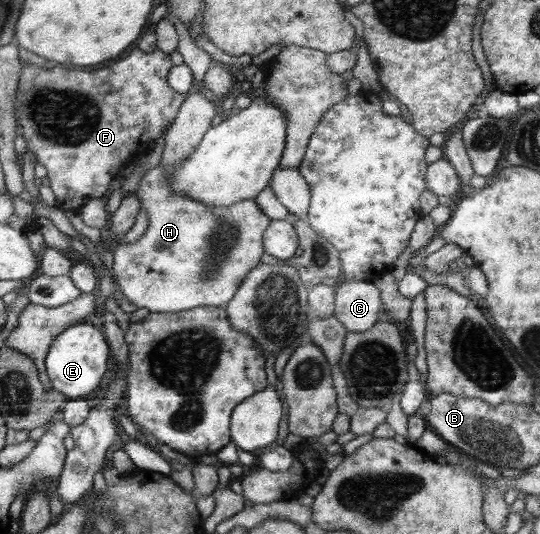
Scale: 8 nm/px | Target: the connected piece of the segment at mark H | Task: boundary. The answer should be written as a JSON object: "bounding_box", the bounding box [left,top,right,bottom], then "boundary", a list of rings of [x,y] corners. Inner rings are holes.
{"bounding_box":[112,166,270,312],"boundary":[[[160,166],[155,169],[150,169],[147,171],[136,189],[136,197],[140,201],[140,209],[146,213],[148,217],[148,228],[144,233],[143,237],[140,237],[136,243],[122,243],[117,245],[113,251],[114,259],[112,265],[112,274],[116,278],[116,284],[120,288],[122,295],[128,298],[128,301],[132,302],[133,308],[146,307],[150,312],[177,312],[182,310],[189,310],[193,307],[224,307],[233,297],[236,291],[238,291],[238,286],[242,283],[242,280],[248,275],[250,269],[254,269],[258,263],[260,263],[260,258],[264,255],[265,250],[263,249],[263,234],[266,232],[268,225],[270,224],[270,219],[257,205],[257,203],[252,199],[244,199],[238,201],[238,203],[232,203],[228,207],[208,207],[208,205],[202,205],[186,195],[176,195],[172,185],[168,181],[164,181],[164,171]]]}

